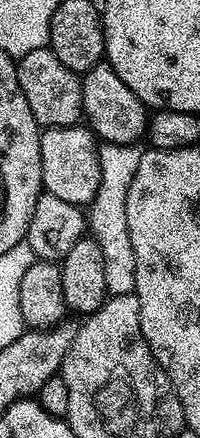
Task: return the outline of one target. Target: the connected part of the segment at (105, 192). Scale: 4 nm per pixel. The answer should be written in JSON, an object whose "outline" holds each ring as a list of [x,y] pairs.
{"outline":[[[112,142],[100,143],[97,149],[98,163],[101,164],[101,184],[87,210],[88,229],[91,237],[97,240],[101,247],[108,295],[125,295],[132,293],[136,284],[136,257],[133,256],[132,241],[129,238],[125,201],[128,200],[129,184],[136,175],[143,150],[136,143],[119,145]]]}

